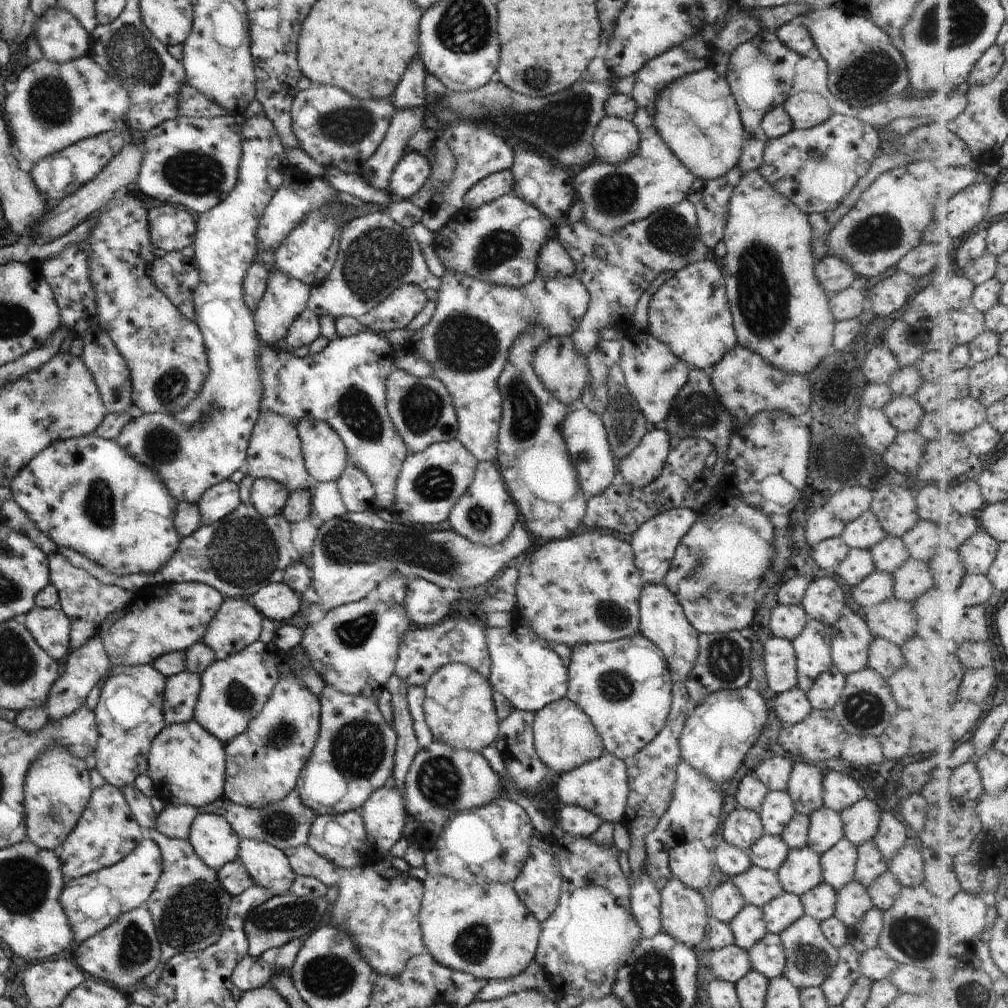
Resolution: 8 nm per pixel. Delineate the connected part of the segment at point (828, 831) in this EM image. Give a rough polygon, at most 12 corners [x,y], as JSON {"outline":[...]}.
{"outline":[[840,813],[808,817],[807,847],[824,854],[845,838]]}

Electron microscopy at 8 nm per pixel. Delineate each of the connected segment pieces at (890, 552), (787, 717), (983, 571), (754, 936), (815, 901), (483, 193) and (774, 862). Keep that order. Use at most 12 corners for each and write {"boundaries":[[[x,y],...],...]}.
{"boundaries":[[[884,537],[870,552],[891,575],[910,558],[903,540]],[[798,686],[774,697],[780,727],[802,722],[812,709]],[[984,526],[960,548],[970,574],[988,575],[1001,542]],[[745,904],[727,925],[752,948],[767,933],[763,910]],[[822,881],[799,897],[806,915],[834,917],[836,891]],[[510,169],[477,182],[464,197],[465,210],[512,194]],[[762,835],[747,851],[753,865],[776,872],[791,848]]]}

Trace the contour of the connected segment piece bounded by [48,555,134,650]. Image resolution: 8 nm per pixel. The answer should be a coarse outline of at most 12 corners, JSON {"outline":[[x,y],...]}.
{"outline":[[63,556],[49,573],[61,611],[71,619],[70,646],[98,636],[107,615],[134,594],[106,585]]}

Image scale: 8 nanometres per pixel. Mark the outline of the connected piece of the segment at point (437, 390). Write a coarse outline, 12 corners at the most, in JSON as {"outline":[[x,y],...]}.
{"outline":[[394,368],[387,413],[412,453],[457,438],[448,389]]}

